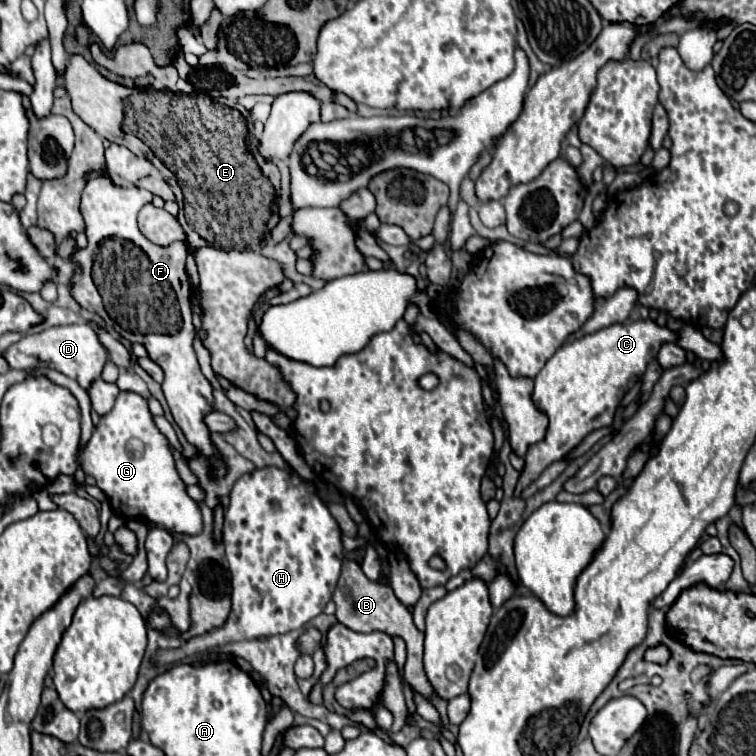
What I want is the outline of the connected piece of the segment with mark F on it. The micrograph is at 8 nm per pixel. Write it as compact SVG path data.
M106 169L86 173L80 213L86 223L88 245L74 251L76 271L72 275L70 293L82 309L96 313L116 333L148 349L148 357L164 371L162 391L174 421L186 439L194 443L196 451L208 459L210 477L220 479L226 475L226 465L220 463L220 455L216 455L208 427L204 427L202 421L208 411L214 411L214 395L208 379L200 371L194 351L196 333L192 325L190 281L184 267L186 243L176 241L168 247L160 247L142 235L136 217L150 201L150 191L136 185L116 185L106 175Z

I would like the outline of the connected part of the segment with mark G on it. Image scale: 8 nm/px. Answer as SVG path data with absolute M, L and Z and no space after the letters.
M124 391L118 395L114 409L100 419L86 449L78 455L78 463L96 479L96 485L108 495L120 519L142 519L166 525L178 533L200 533L202 515L198 503L186 495L186 485L176 473L168 441L156 429L148 403L140 395Z

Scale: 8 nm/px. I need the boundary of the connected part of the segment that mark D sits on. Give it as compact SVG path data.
M76 323L66 327L50 327L36 335L24 335L18 343L10 345L4 353L8 365L12 369L32 369L32 367L48 367L56 369L70 379L76 379L82 389L88 391L88 387L100 379L104 365L110 361L106 347L98 339L98 329L90 323Z

